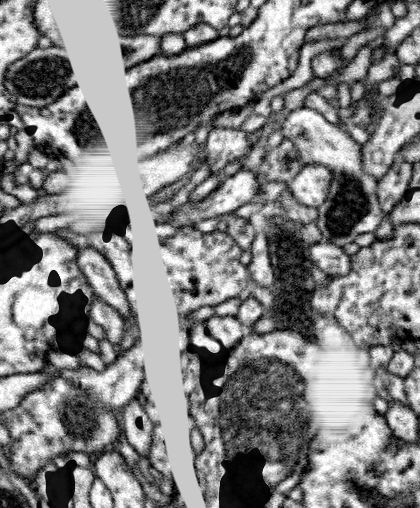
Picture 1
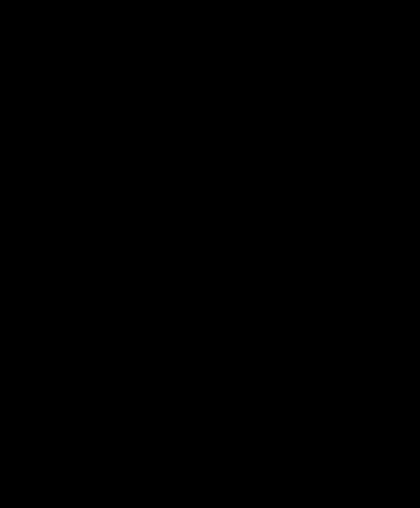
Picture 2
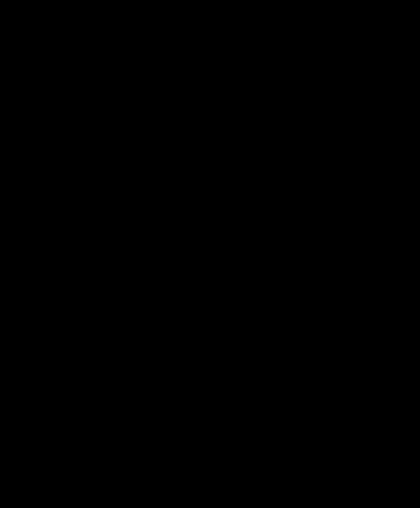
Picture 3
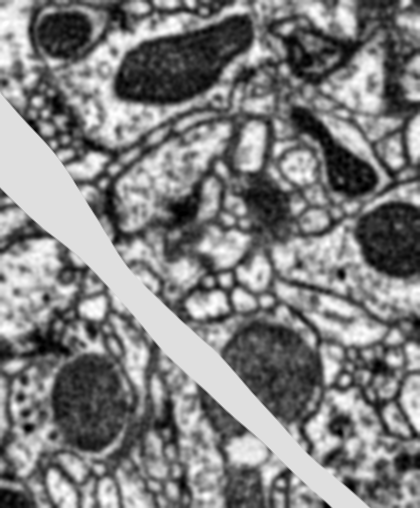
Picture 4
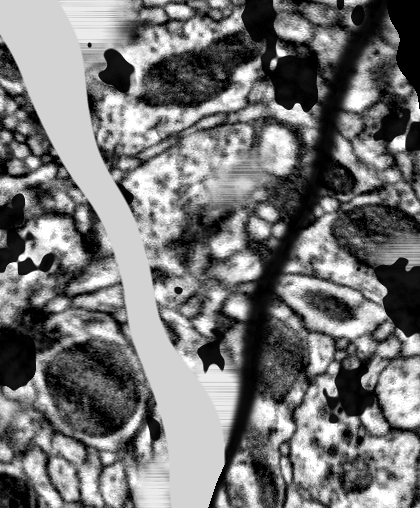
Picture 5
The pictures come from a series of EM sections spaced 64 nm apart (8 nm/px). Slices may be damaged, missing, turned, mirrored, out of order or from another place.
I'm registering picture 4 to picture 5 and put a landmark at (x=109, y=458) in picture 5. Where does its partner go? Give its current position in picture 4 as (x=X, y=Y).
(x=104, y=473)

